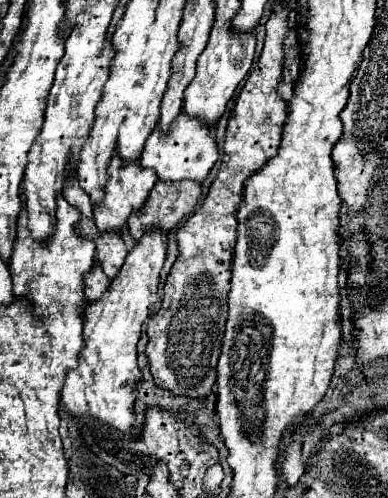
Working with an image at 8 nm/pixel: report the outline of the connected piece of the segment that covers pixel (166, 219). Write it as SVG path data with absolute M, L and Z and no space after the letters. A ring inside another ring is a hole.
M157 180L145 206L131 214L127 222L129 234L135 242L139 242L147 232L173 230L183 216L195 210L199 196L201 186L197 182L185 180L179 184L169 184Z

